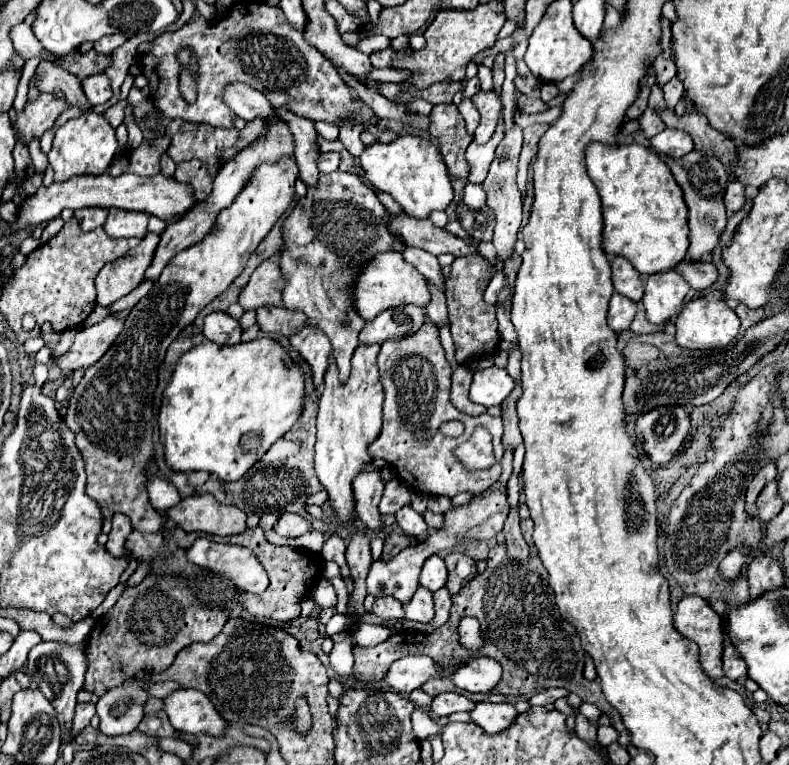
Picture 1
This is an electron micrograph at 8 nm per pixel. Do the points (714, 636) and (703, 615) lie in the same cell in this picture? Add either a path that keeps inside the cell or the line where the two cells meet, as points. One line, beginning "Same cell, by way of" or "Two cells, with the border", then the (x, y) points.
Same cell, by way of (714, 622)

